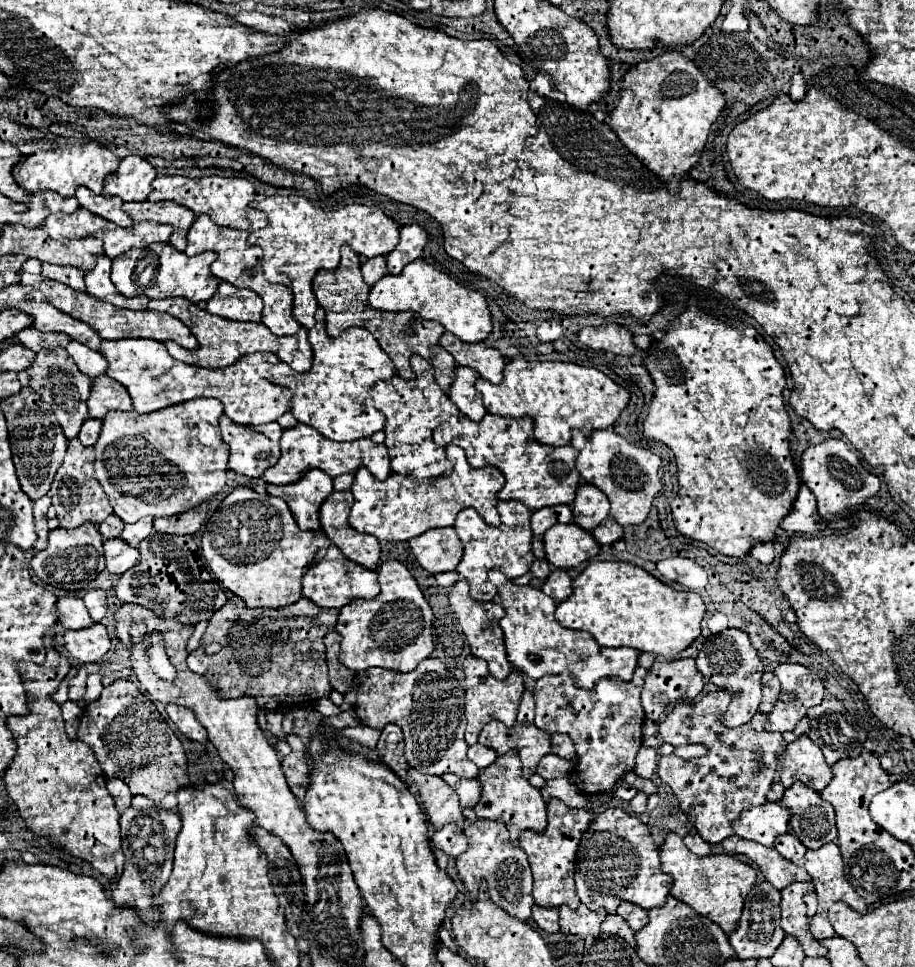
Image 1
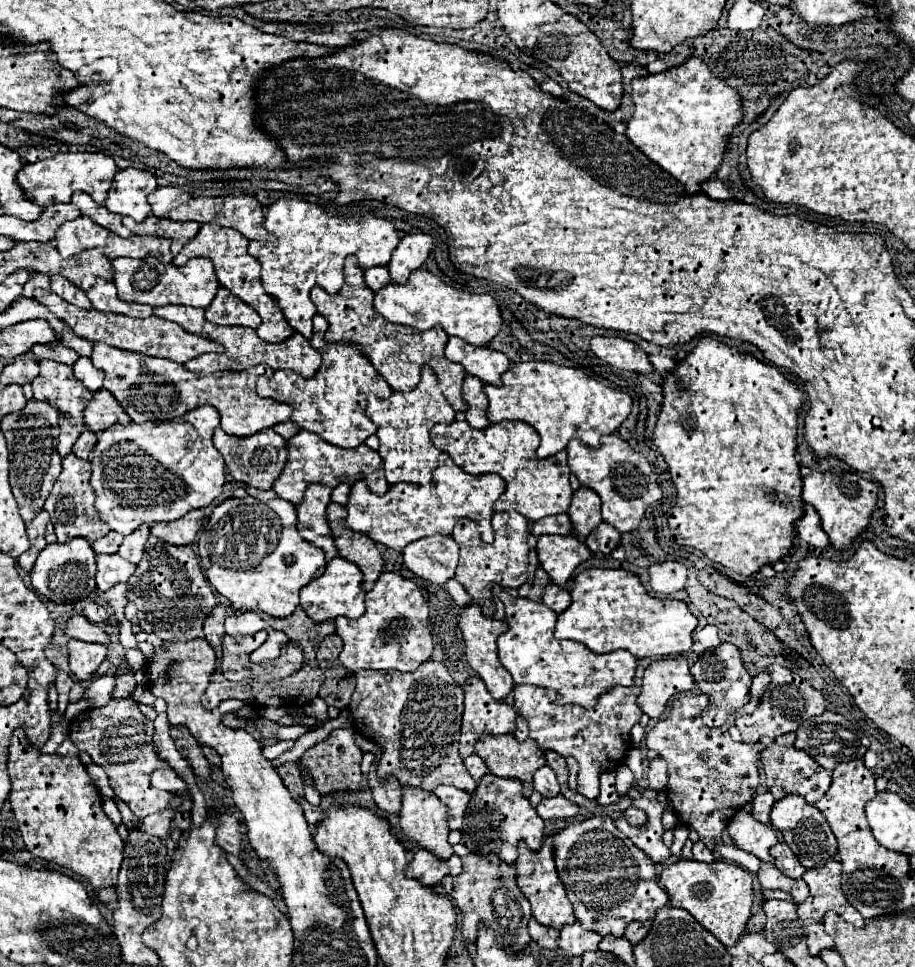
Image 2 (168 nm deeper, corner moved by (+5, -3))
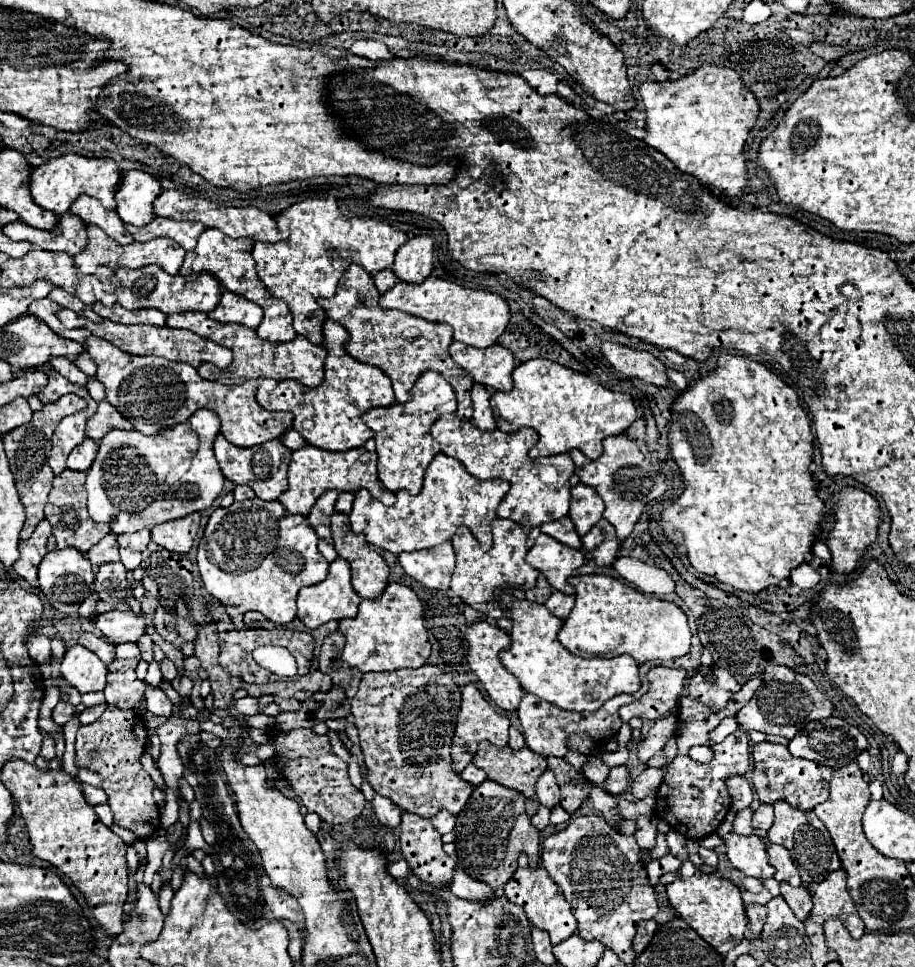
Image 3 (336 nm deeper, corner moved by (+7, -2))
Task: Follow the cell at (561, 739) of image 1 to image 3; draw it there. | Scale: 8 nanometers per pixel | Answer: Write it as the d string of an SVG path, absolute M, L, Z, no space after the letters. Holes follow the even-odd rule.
M547 757L547 763L561 787L561 807L573 815L589 797L589 789L585 789L589 779L561 757Z

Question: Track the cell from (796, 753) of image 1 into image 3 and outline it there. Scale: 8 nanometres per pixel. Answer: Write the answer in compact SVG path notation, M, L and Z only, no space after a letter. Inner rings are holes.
M767 741L753 745L751 759L753 759L751 781L753 781L755 793L761 803L773 805L777 801L787 801L795 809L809 811L815 805L827 801L829 779L833 773L833 769L829 769L827 765L819 765L819 763L807 761L807 759L795 759L785 745L767 743Z

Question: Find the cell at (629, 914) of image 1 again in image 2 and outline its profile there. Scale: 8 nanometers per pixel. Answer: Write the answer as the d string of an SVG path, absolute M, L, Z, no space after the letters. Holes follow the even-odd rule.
M645 920L645 922L631 922L631 924L625 928L625 934L623 934L623 936L625 936L629 942L637 944L637 942L641 942L641 940L647 936L649 928L651 928L651 922L649 922L649 920Z

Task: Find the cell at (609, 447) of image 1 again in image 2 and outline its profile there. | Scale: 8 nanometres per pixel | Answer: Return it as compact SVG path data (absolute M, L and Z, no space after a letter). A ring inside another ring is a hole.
M609 434L601 438L599 448L589 448L581 440L571 440L567 446L569 458L567 464L571 472L579 478L585 488L591 488L601 498L601 514L603 520L615 526L619 532L631 532L639 526L645 510L649 504L661 498L661 488L657 482L657 474L653 472L651 464L635 452L623 438L617 434Z

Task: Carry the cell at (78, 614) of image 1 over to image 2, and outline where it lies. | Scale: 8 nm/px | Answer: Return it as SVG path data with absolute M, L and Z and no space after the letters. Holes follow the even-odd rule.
M73 614L65 624L65 632L67 636L77 638L77 640L109 644L109 636L103 632L103 628L97 624L91 624L83 614Z

